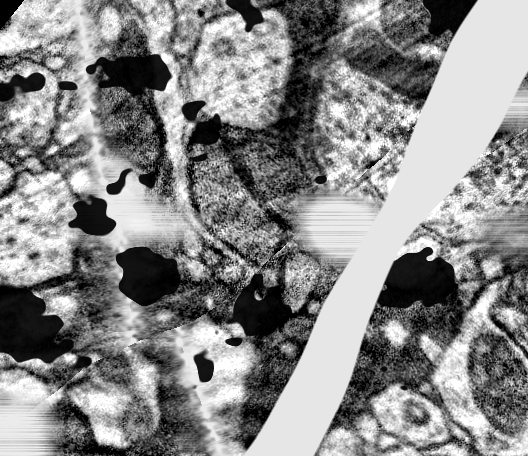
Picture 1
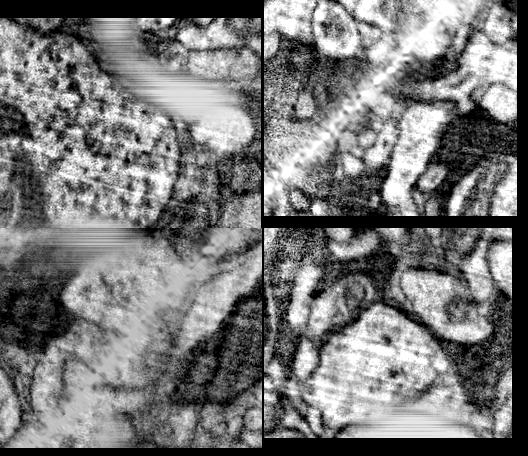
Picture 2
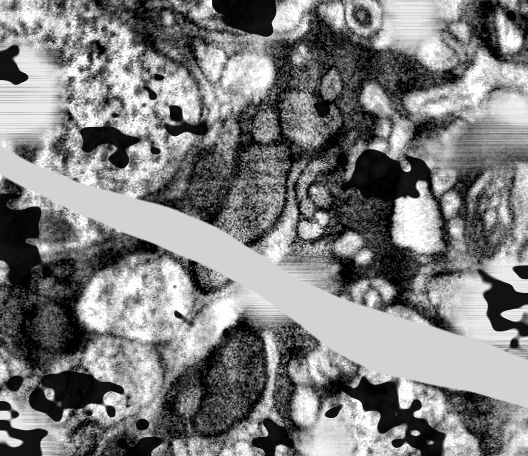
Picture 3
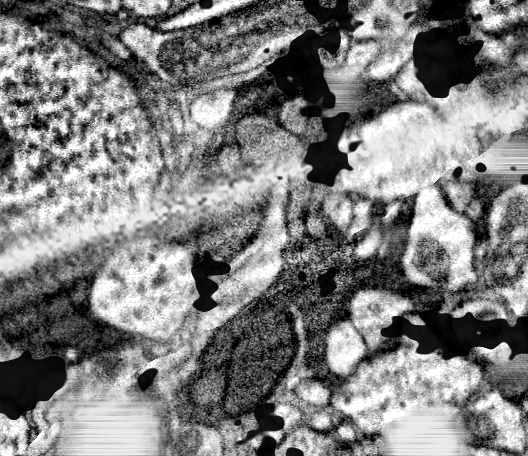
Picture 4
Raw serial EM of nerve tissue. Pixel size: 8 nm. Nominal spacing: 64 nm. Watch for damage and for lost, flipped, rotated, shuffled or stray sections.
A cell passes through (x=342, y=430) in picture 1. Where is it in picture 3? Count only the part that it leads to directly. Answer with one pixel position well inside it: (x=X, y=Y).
(x=441, y=52)

